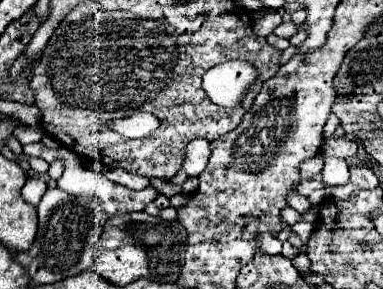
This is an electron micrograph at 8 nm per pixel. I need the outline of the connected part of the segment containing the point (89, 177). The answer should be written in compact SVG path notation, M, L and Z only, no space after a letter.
M41 141L31 143L23 146L23 152L27 156L38 157L44 159L46 162L53 162L57 158L65 162L65 174L59 178L59 188L73 194L73 196L91 196L91 198L97 198L97 202L101 204L101 208L113 216L113 214L123 214L123 212L135 212L135 210L143 210L149 202L153 202L157 198L157 190L153 186L147 186L145 190L129 190L121 184L115 184L111 182L109 178L105 178L103 174L97 174L89 168L81 168L81 164L77 162L77 154L71 152L68 148L59 146L57 149L46 147Z

